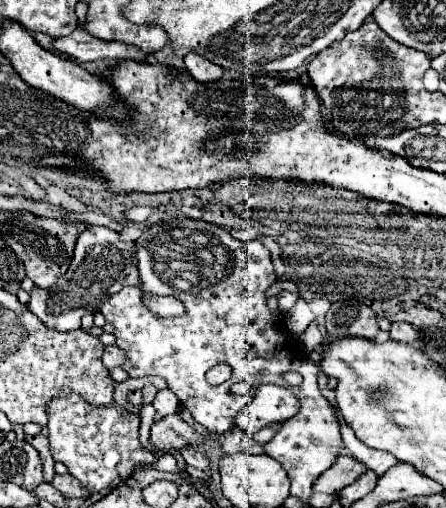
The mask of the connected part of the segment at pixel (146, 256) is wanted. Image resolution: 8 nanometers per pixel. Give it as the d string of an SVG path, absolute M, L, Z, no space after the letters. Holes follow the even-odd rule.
M183 219L183 221L173 221L173 223L157 223L157 225L151 225L149 229L143 231L143 235L137 239L135 243L135 249L137 249L137 269L139 269L139 279L141 283L135 285L135 287L123 287L119 293L111 295L107 301L103 301L101 305L101 313L103 317L113 325L113 335L117 337L115 345L127 355L127 361L123 365L123 369L127 371L129 377L147 377L147 375L157 375L157 377L163 377L167 383L169 383L169 389L179 397L179 401L191 411L193 419L197 423L201 423L205 429L209 429L211 433L225 433L227 429L233 427L233 421L237 417L237 413L253 399L251 395L233 395L229 389L229 381L227 385L219 385L219 387L211 387L207 381L205 381L205 373L207 369L211 369L213 365L217 363L227 363L233 367L233 371L255 371L255 369L249 369L249 361L257 359L257 353L259 355L267 355L267 353L277 353L277 357L281 357L281 353L289 353L289 357L297 357L293 351L289 349L283 349L283 347L289 347L289 335L287 333L269 333L269 331L275 331L277 329L277 323L279 323L279 317L275 311L271 311L267 307L267 289L273 287L277 283L277 275L275 275L275 269L273 269L273 263L271 263L271 253L269 249L265 249L265 245L261 241L239 241L235 237L229 235L229 231L225 231L223 227L219 225L211 225L211 223L205 223L205 221L197 221L197 219ZM145 293L151 293L151 295L173 295L177 299L181 299L181 303L185 303L185 315L183 317L177 317L177 319L159 319L157 315L151 315L151 311L145 307L143 303L143 295Z

